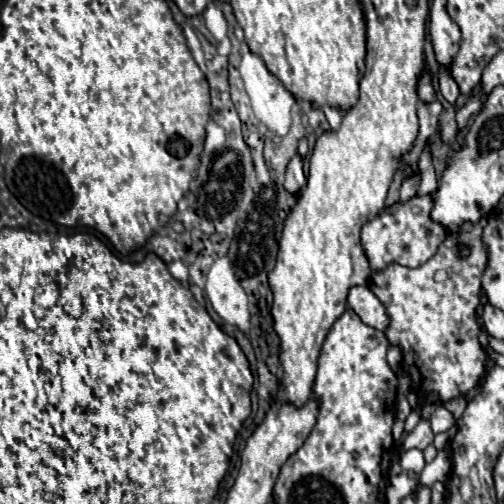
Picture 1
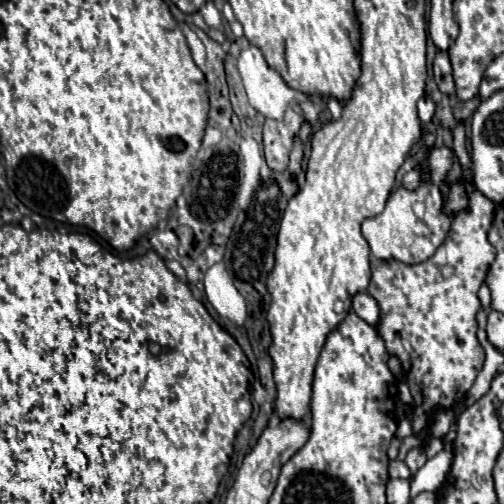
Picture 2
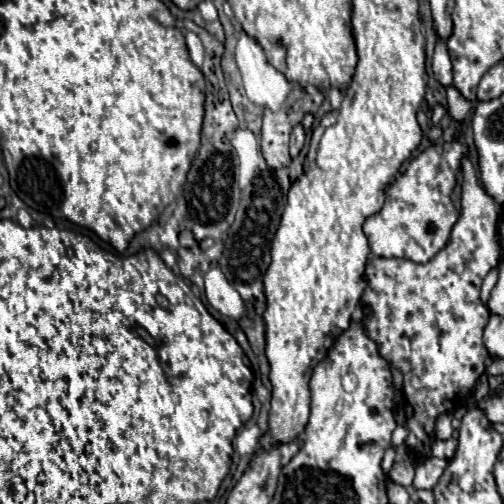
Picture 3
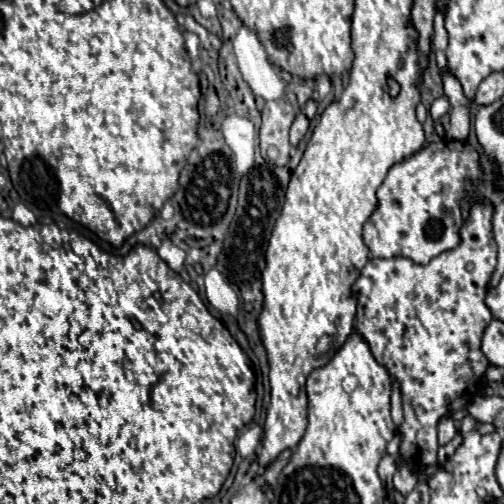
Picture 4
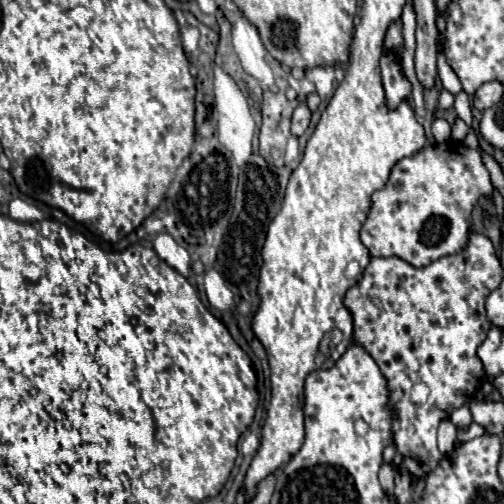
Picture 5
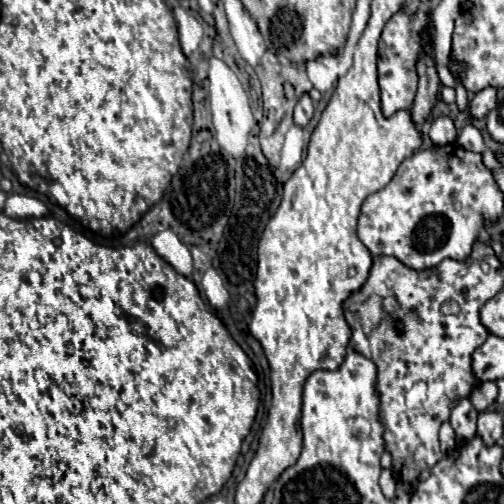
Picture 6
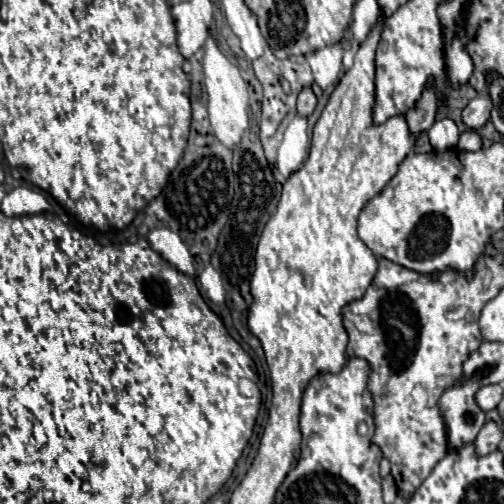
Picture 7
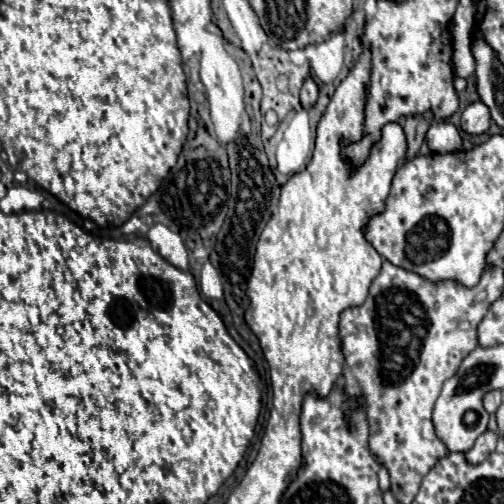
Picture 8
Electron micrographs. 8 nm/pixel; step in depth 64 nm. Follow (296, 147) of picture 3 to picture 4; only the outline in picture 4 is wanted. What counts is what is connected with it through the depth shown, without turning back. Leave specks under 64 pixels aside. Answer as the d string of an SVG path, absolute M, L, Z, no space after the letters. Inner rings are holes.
M300 112L300 114L294 118L294 124L292 124L292 128L290 128L290 144L296 146L296 144L304 138L308 126L310 126L310 120L306 118L304 112Z

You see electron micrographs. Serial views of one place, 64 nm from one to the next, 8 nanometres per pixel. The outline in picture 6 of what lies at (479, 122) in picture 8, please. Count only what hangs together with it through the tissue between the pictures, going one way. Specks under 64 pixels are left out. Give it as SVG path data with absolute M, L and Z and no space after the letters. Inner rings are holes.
M484 88L476 92L474 100L468 104L468 114L470 118L482 120L494 106L496 106L496 88Z

